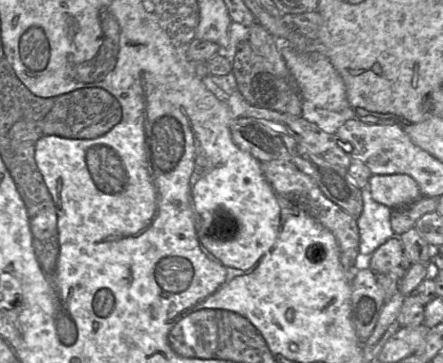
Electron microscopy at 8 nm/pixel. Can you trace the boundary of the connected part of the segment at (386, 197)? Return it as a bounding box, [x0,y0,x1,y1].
[369,174,422,209]

